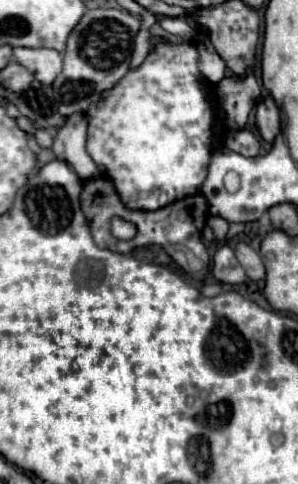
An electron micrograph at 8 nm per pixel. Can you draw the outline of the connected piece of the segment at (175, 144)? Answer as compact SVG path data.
M159 41L145 61L137 69L129 69L87 113L87 153L97 165L105 167L107 177L113 177L113 185L117 185L117 193L121 193L121 201L129 209L161 209L201 191L213 155L213 127L217 119L213 99L207 93L207 77L199 71L197 63L199 53L193 43Z

